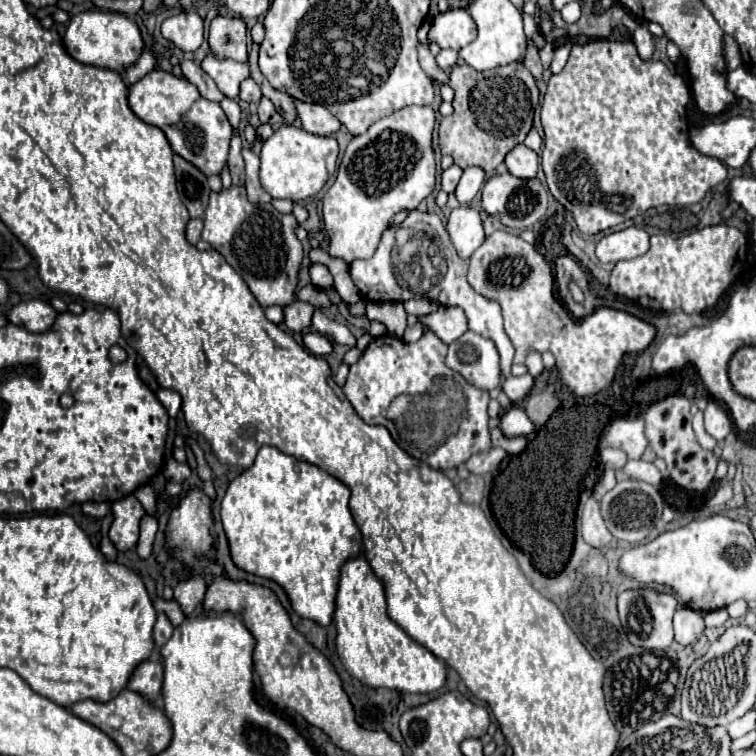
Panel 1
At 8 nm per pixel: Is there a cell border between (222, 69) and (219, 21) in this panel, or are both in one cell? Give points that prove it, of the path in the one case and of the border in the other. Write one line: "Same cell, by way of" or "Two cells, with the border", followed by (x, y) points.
Two cells, with the border (209, 53), (212, 53), (214, 54), (214, 56), (217, 56), (221, 59), (231, 58), (233, 61), (236, 62), (247, 63)

